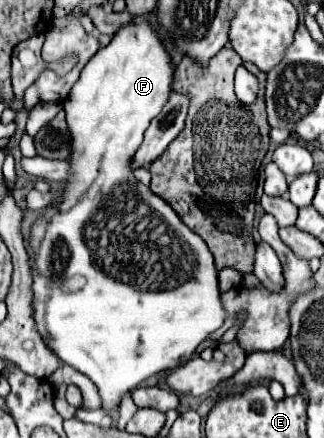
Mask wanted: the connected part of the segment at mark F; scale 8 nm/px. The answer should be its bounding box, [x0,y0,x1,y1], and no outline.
[33,19,227,417]

